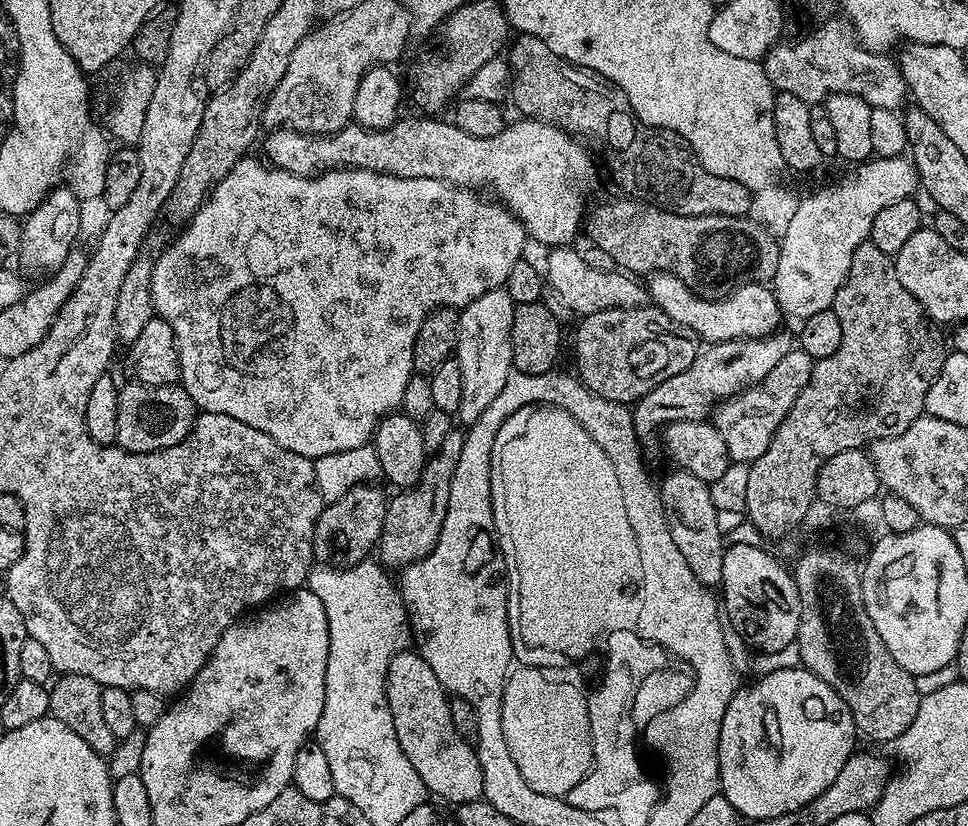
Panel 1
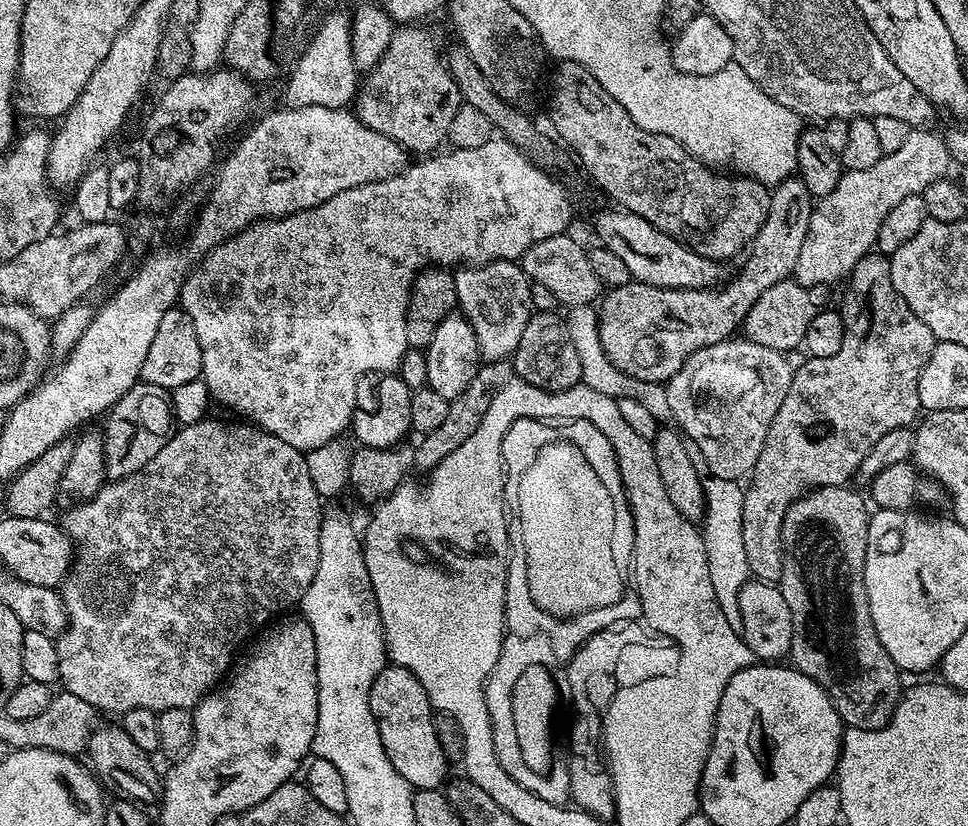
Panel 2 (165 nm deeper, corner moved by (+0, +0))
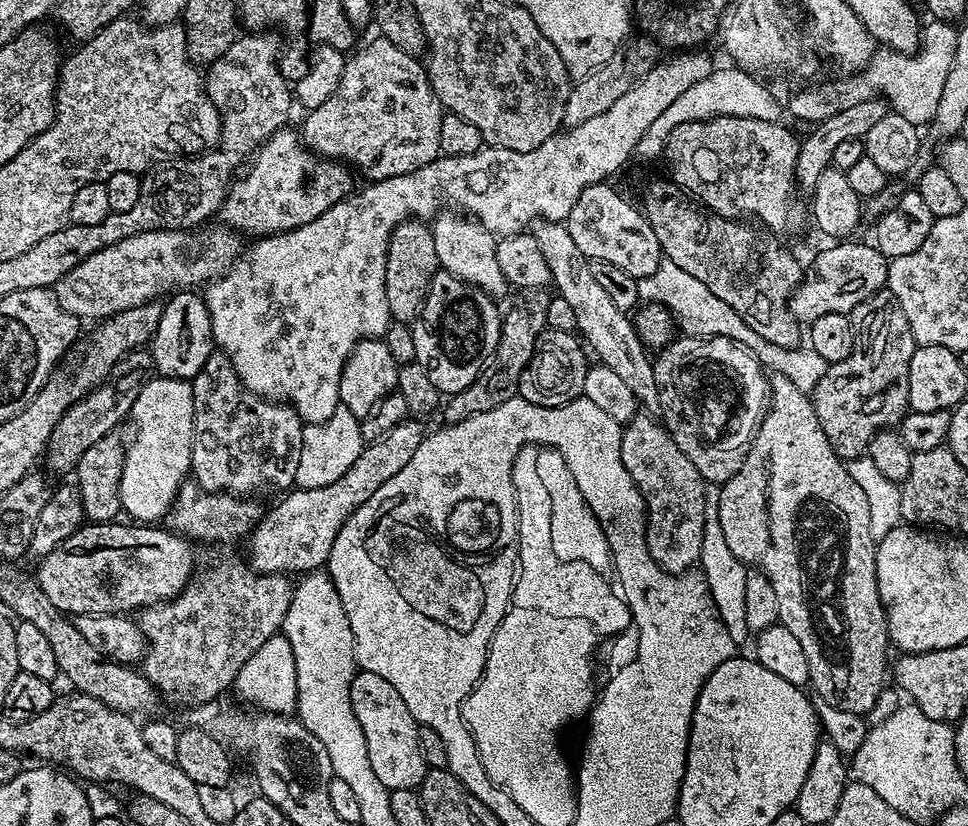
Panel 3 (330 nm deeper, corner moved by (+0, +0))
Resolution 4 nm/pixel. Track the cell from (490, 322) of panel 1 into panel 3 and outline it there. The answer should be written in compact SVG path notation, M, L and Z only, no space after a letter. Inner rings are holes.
M444 210L431 221L430 227L434 234L434 250L438 254L438 262L443 271L462 278L476 288L481 288L493 298L509 295L508 279L498 266L496 249L498 238L490 230L486 230L486 226L482 226L479 220L469 218L459 211Z

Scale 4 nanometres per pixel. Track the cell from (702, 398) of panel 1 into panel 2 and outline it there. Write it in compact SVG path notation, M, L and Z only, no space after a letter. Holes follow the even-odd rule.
M794 278L778 282L778 286L770 286L754 306L750 306L750 314L746 314L742 332L747 339L758 342L758 346L770 346L770 350L791 353L791 348L799 349L804 342L806 326L810 326L819 312L825 307L828 296L823 287L808 288Z

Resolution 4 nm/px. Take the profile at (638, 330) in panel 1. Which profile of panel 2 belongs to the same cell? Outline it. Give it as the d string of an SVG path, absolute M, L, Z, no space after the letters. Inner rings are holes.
M796 174L775 185L771 193L766 222L762 222L762 230L758 230L743 257L740 276L732 281L729 279L723 286L711 288L659 288L629 282L603 293L596 328L600 331L600 348L605 358L618 371L625 372L632 380L663 385L682 370L682 362L686 362L694 350L729 339L735 333L732 331L743 325L750 306L754 306L770 286L778 286L778 282L795 273L802 242L806 242L806 230L810 230L814 197L806 182Z

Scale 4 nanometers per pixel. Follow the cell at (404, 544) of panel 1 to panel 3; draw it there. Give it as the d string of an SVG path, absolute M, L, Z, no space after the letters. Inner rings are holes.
M525 288L515 295L511 297L512 305L506 308L500 321L500 341L491 360L478 374L478 378L466 386L466 390L447 397L442 413L448 424L457 424L476 412L494 410L494 406L502 406L502 402L510 402L510 398L518 395L522 370L526 370L538 338L548 328L546 312L550 310L552 296L548 288Z

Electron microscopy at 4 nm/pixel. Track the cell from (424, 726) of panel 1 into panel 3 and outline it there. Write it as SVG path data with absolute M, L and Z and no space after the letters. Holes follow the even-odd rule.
M360 670L352 680L350 706L354 710L354 718L358 718L358 726L362 726L362 734L366 734L366 751L370 753L370 766L374 769L378 782L382 782L382 786L386 786L389 792L419 789L429 767L426 758L422 758L422 746L418 746L420 725L414 714L410 714L406 702L402 702L398 690L394 690L394 686L390 686L390 682L386 682L386 678L381 678L379 674Z

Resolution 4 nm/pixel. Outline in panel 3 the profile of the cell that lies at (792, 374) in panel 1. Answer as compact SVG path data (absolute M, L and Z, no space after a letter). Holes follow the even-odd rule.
M685 336L659 349L654 360L654 382L658 382L658 398L662 423L678 442L678 450L698 466L698 474L709 485L723 486L742 466L748 447L764 420L770 403L770 380L754 353L736 340L725 336Z

